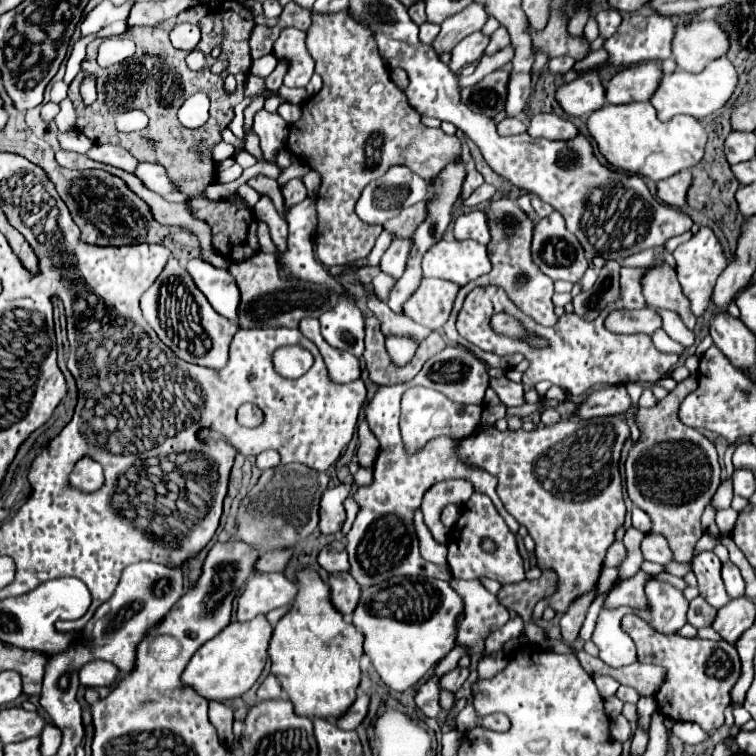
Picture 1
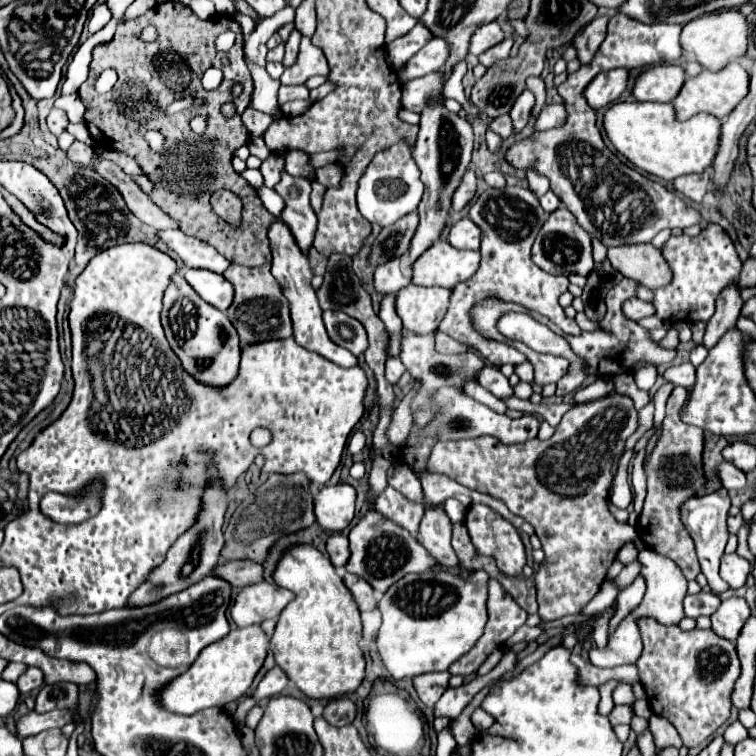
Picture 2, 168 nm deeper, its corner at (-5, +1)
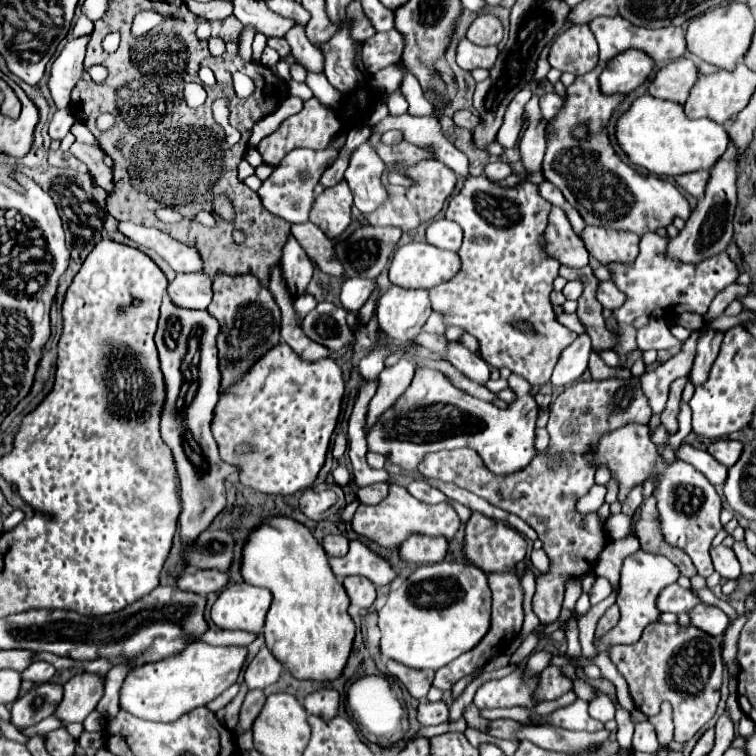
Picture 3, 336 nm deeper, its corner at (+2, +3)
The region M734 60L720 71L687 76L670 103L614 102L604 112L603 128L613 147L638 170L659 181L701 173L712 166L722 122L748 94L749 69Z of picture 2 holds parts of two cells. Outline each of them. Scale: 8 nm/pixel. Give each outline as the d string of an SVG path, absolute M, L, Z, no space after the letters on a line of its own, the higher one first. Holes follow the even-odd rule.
M734 60L720 71L701 71L699 75L687 76L679 93L676 93L675 99L670 102L675 111L676 120L687 121L699 113L707 113L722 121L728 118L749 90L749 69L747 67L743 69L739 64L742 64L741 61Z
M614 102L604 112L603 128L613 147L638 170L659 181L673 182L677 177L701 173L712 166L719 144L722 120L699 113L687 121L675 118L670 103Z

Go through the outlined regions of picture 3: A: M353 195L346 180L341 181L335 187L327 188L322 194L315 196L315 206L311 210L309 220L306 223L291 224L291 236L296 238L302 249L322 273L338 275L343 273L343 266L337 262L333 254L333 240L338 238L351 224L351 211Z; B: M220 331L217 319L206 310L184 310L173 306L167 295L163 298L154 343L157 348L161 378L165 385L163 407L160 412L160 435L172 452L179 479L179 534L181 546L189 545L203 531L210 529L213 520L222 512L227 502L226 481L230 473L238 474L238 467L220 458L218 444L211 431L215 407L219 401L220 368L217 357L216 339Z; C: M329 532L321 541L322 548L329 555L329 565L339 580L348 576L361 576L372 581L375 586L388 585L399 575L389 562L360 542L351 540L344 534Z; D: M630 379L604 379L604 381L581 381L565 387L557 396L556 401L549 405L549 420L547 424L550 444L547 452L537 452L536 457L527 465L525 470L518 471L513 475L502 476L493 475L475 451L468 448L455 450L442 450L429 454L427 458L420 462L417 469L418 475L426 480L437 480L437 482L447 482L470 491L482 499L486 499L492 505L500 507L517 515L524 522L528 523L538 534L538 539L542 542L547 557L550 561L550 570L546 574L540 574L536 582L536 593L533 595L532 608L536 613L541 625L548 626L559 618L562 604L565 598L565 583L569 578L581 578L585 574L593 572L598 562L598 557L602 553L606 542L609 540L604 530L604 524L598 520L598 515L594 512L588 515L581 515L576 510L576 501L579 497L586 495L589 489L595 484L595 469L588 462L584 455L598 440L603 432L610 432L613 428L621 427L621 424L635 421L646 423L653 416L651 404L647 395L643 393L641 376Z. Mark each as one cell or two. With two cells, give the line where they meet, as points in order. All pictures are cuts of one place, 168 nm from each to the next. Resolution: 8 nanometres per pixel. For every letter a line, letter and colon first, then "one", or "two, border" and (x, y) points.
A: two, border (308, 220), (313, 222), (332, 240)
B: one
C: two, border (350, 541), (346, 554), (342, 556), (329, 556)
D: one

